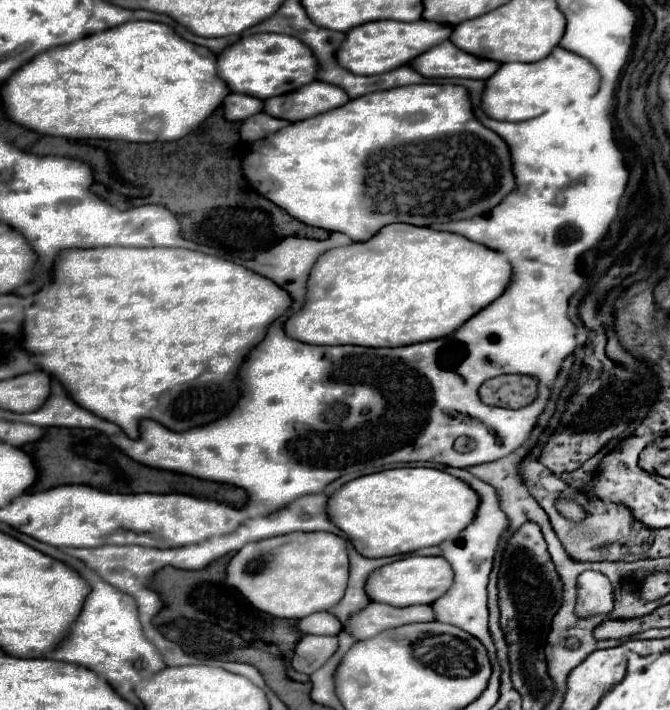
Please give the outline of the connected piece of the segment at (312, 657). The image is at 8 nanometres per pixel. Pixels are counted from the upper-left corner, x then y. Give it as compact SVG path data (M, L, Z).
M306 635L298 641L292 657L292 667L300 673L312 675L318 671L338 649L338 637Z

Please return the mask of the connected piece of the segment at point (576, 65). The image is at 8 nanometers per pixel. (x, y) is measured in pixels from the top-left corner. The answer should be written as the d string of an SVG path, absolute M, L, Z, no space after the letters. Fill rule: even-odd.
M556 47L552 55L536 63L504 63L496 75L486 81L482 107L488 117L498 121L528 121L554 105L568 105L582 97L596 95L600 87L598 69L584 57Z

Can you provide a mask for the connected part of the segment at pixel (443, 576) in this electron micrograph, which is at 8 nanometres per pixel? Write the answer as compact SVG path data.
M406 557L374 571L366 583L366 591L372 601L388 603L394 607L410 605L432 605L440 599L454 583L454 571L444 557Z

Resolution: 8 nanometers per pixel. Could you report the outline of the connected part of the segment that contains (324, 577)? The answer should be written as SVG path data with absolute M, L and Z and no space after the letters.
M288 533L280 537L270 537L264 541L248 543L242 547L228 565L226 583L238 589L258 611L282 619L304 619L312 613L328 611L340 603L348 585L348 553L346 541L334 533Z

